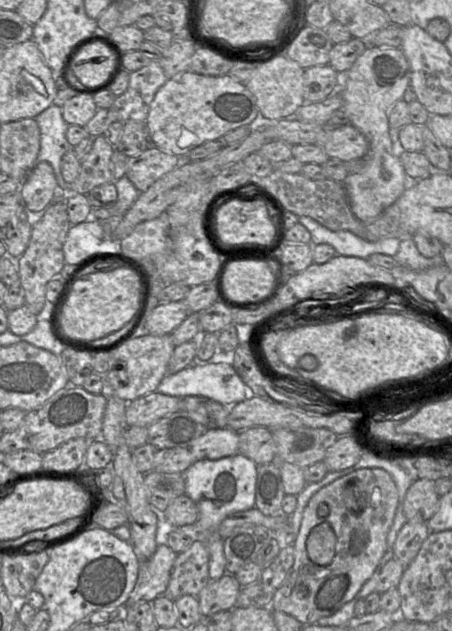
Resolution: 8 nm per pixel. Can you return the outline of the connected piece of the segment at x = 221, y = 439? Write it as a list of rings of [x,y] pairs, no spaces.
[[[210,428],[190,446],[194,460],[220,459],[239,453],[238,432],[230,428]]]

